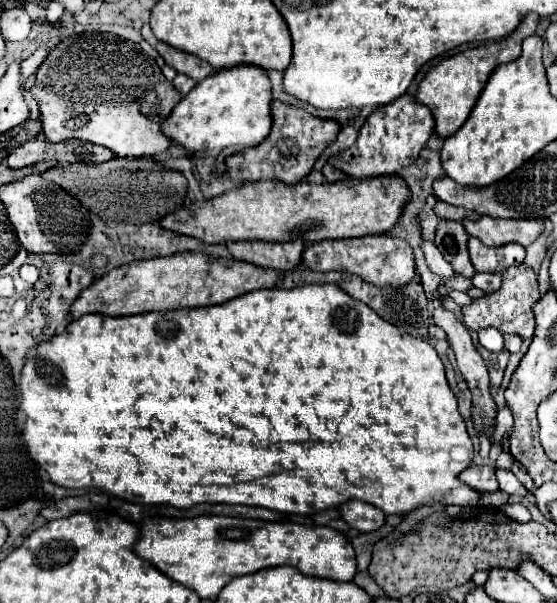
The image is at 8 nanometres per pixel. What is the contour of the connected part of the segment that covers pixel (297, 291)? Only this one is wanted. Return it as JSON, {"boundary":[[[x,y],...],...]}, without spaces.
{"boundary":[[[321,283],[321,285],[303,285],[303,287],[293,287],[293,289],[281,289],[281,287],[273,287],[273,289],[257,289],[251,291],[247,295],[241,295],[237,299],[231,299],[227,303],[221,305],[211,305],[211,307],[195,307],[195,309],[173,309],[173,311],[151,311],[151,313],[139,313],[139,315],[125,315],[125,317],[109,317],[109,315],[99,315],[99,313],[89,313],[79,317],[77,321],[67,323],[65,331],[59,335],[53,335],[49,341],[37,343],[33,353],[27,355],[25,367],[21,371],[21,411],[27,415],[25,427],[23,427],[23,445],[27,447],[27,453],[31,455],[31,459],[49,473],[49,479],[55,485],[61,487],[69,487],[69,489],[79,489],[79,487],[97,487],[103,491],[109,491],[125,501],[131,503],[139,503],[139,505],[169,505],[169,507],[177,507],[177,509],[189,509],[197,503],[227,503],[227,505],[251,505],[251,507],[265,507],[265,509],[273,509],[273,511],[281,511],[281,513],[301,513],[301,515],[309,515],[321,509],[329,509],[329,507],[337,507],[341,503],[345,503],[347,499],[359,499],[365,503],[375,505],[377,509],[381,509],[385,515],[395,515],[395,513],[409,513],[421,505],[457,505],[457,507],[467,507],[467,505],[477,505],[479,503],[479,493],[475,489],[471,489],[469,485],[459,481],[459,473],[463,469],[467,469],[473,461],[473,443],[467,435],[467,427],[465,421],[457,409],[457,399],[453,395],[453,391],[447,385],[445,379],[445,369],[443,363],[437,355],[437,351],[423,339],[411,337],[403,331],[403,327],[395,327],[391,323],[387,323],[385,319],[381,319],[379,315],[375,315],[375,311],[371,311],[371,307],[367,307],[365,303],[359,303],[357,299],[351,299],[351,295],[347,295],[347,291],[339,291],[339,287],[335,287],[333,283]]]}

